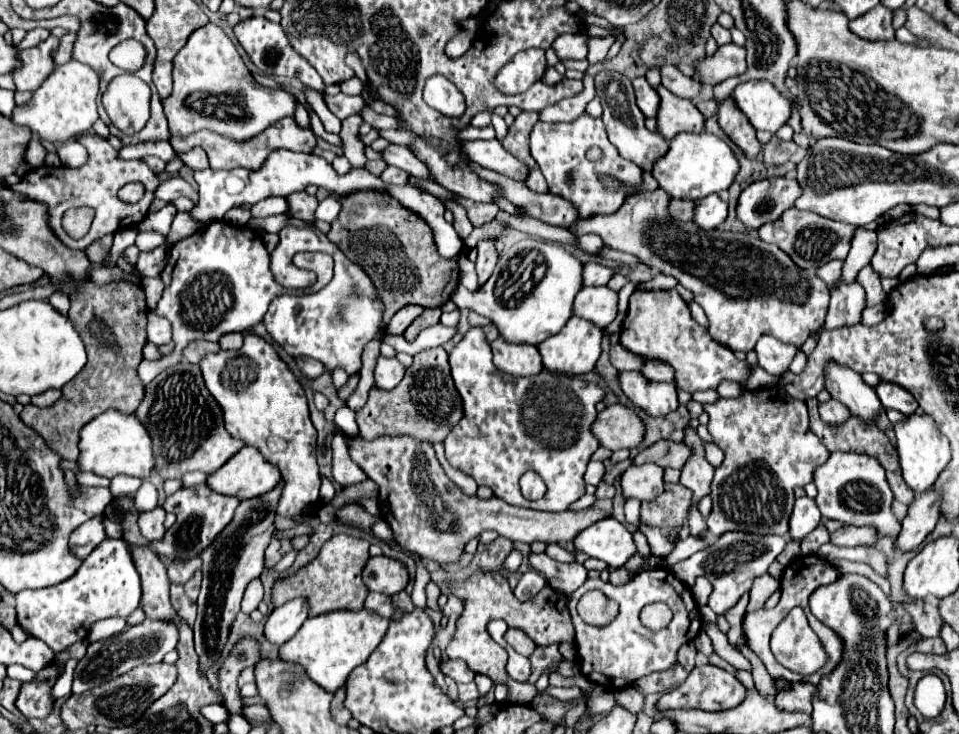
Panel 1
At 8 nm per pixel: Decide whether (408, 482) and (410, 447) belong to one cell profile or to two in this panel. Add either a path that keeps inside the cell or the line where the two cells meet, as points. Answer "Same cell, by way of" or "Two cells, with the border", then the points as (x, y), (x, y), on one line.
Same cell, by way of (407, 465)

